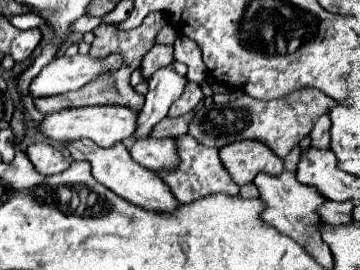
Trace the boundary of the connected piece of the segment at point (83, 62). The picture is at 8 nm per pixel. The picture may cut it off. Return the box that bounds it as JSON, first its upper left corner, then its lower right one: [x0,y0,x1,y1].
[31,54,121,96]

